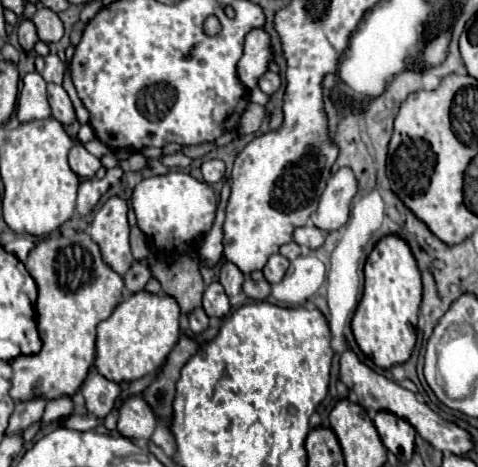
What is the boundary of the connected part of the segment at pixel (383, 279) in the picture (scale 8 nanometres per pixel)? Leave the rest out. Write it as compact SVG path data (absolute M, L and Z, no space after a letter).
M385 236L377 242L365 264L365 290L355 310L351 330L361 352L375 362L381 370L391 370L397 364L405 364L415 348L417 340L417 316L421 306L421 276L415 258L397 236Z

